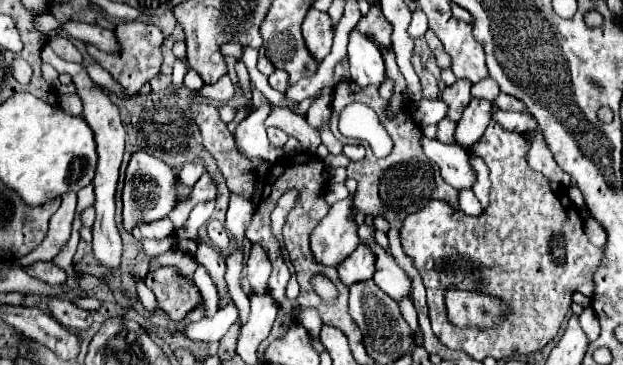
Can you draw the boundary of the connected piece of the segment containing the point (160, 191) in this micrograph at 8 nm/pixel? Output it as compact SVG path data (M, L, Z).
M139 150L131 156L129 170L123 188L123 222L155 222L167 218L167 214L177 206L177 174L171 166L161 164L161 160Z

